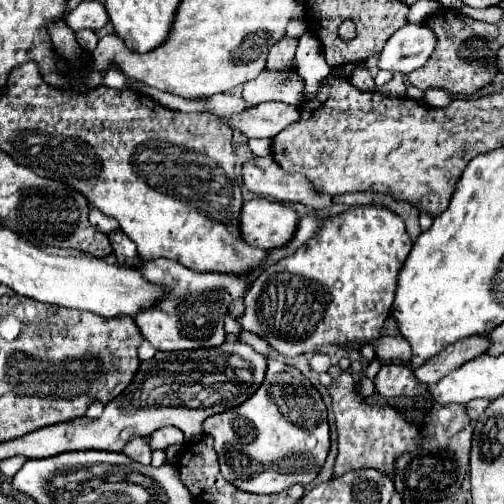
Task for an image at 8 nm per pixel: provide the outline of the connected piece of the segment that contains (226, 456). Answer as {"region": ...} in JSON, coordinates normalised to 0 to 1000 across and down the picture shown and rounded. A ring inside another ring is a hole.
{"region":[[[524,754],[496,794],[456,817],[417,825],[401,845],[405,861],[425,873],[440,944],[496,980],[544,980],[579,960],[615,960],[655,889],[647,806],[615,758],[587,766]]]}

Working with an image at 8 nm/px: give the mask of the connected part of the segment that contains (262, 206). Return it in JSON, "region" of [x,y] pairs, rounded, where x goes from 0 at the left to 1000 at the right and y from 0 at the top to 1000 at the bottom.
{"region":[[[504,393],[480,405],[476,460],[480,472],[520,496],[556,492],[583,468],[591,429],[579,413],[528,393]]]}

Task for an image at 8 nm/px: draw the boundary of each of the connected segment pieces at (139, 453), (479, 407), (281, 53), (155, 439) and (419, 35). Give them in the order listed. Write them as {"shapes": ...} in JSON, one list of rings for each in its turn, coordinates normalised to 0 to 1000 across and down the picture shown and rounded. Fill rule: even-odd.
{"shapes":[[[[266,869],[258,881],[250,881],[246,901],[258,905],[262,913],[278,917],[278,921],[298,921],[298,885],[290,877],[282,877],[278,869]]],[[[937,794],[933,802],[925,802],[925,821],[933,825],[937,837],[944,837],[948,825],[956,825],[956,817],[964,813],[964,806],[968,806],[968,798],[960,798],[960,794]]],[[[560,75],[556,83],[548,83],[536,103],[532,103],[532,119],[528,119],[528,139],[552,139],[552,143],[583,143],[579,119],[583,119],[583,103],[591,91],[591,75]]],[[[345,845],[313,849],[313,853],[302,857],[298,865],[302,865],[302,873],[298,873],[302,893],[329,893],[333,885],[345,885],[345,881],[361,881],[361,877],[365,877],[361,853],[345,849]]],[[[802,48],[754,103],[754,139],[810,147],[845,127],[865,87],[861,60],[837,48]]]]}

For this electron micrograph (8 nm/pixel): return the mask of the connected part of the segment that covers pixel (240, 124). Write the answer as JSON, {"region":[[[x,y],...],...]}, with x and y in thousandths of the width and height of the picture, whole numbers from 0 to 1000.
{"region":[[[520,202],[480,226],[440,230],[440,242],[456,246],[464,258],[476,258],[492,274],[544,274],[591,234],[587,226],[587,210],[563,202]]]}

